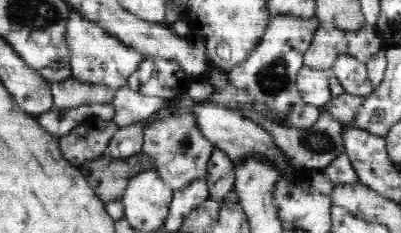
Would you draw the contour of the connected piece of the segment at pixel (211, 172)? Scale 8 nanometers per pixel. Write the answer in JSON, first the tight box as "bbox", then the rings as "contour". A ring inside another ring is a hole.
{"bbox":[205,149,234,200],"contour":[[[215,149],[211,153],[205,180],[212,198],[222,200],[230,189],[234,189],[234,161],[228,157],[226,152]]]}

